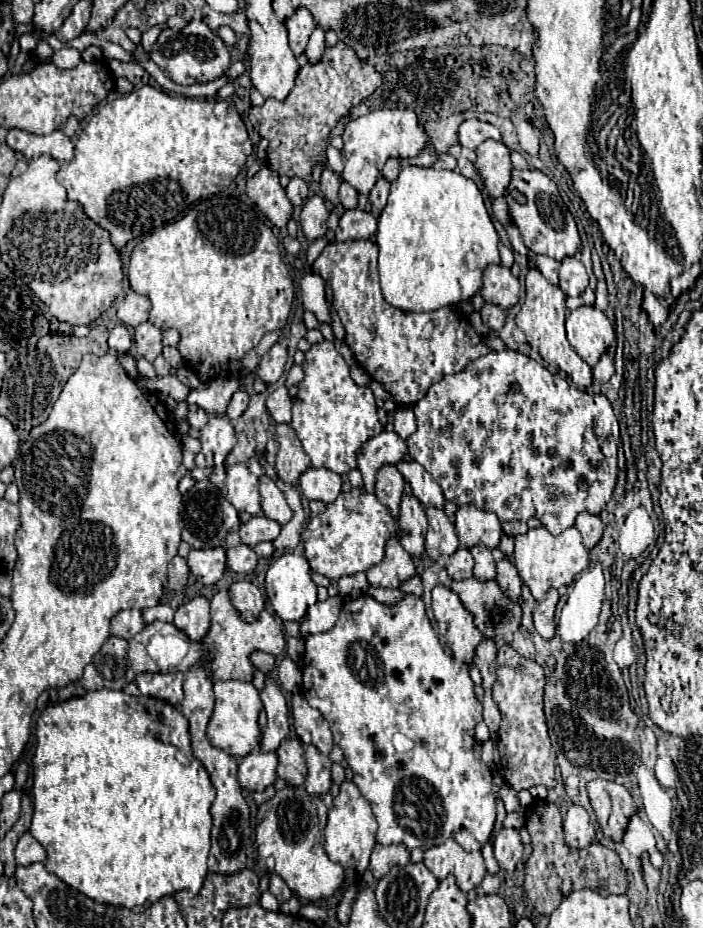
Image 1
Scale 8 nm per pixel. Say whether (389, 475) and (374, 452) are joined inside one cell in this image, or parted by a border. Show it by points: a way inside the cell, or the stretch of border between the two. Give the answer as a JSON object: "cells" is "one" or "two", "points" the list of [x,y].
{"cells":"two","points":[[375,495],[378,469],[387,464],[395,465]]}

